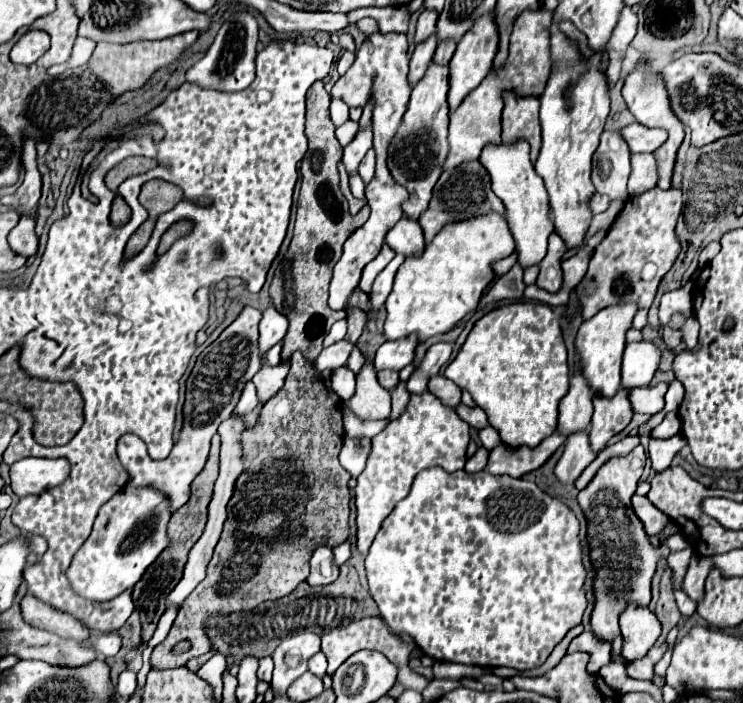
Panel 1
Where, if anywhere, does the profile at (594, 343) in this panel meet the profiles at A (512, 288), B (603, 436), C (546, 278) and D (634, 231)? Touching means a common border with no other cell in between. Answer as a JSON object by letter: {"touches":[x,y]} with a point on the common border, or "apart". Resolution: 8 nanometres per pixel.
{"A":"apart","B":{"touches":[607,396]},"C":"apart","D":{"touches":[615,304]}}

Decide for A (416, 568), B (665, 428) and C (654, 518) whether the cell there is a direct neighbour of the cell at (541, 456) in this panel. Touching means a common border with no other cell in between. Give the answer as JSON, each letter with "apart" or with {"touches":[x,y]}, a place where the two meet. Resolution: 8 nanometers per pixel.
{"A":{"touches":[502,476]},"B":"apart","C":"apart"}

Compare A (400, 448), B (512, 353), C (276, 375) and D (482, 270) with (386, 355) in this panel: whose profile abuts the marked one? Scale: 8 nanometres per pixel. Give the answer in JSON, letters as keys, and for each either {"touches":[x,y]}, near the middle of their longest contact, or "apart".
{"A":"apart","B":"apart","C":"apart","D":{"touches":[405,336]}}

